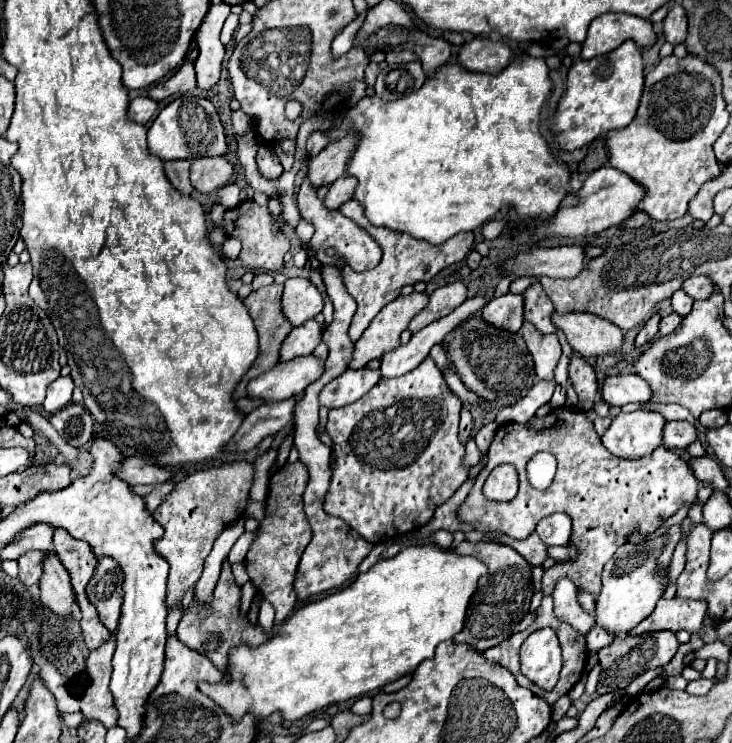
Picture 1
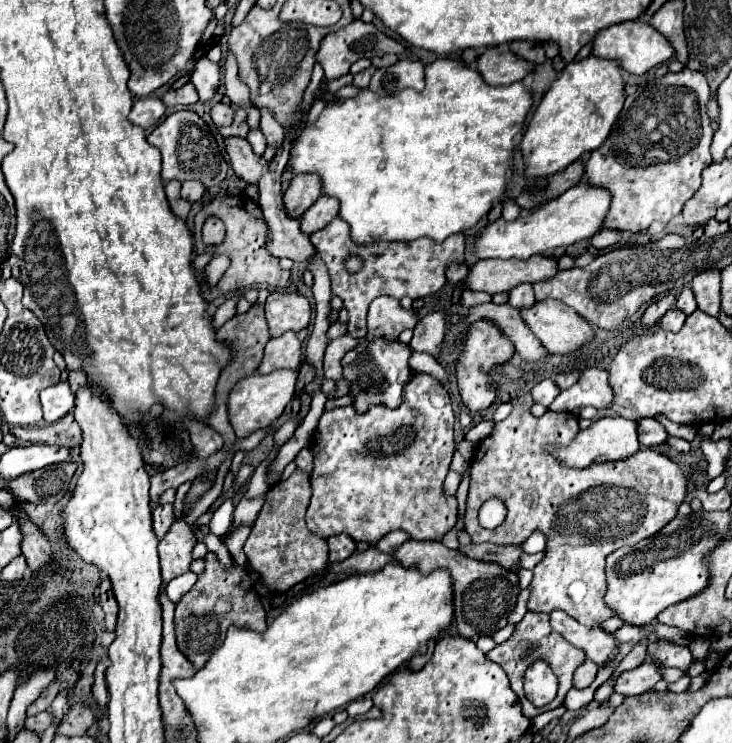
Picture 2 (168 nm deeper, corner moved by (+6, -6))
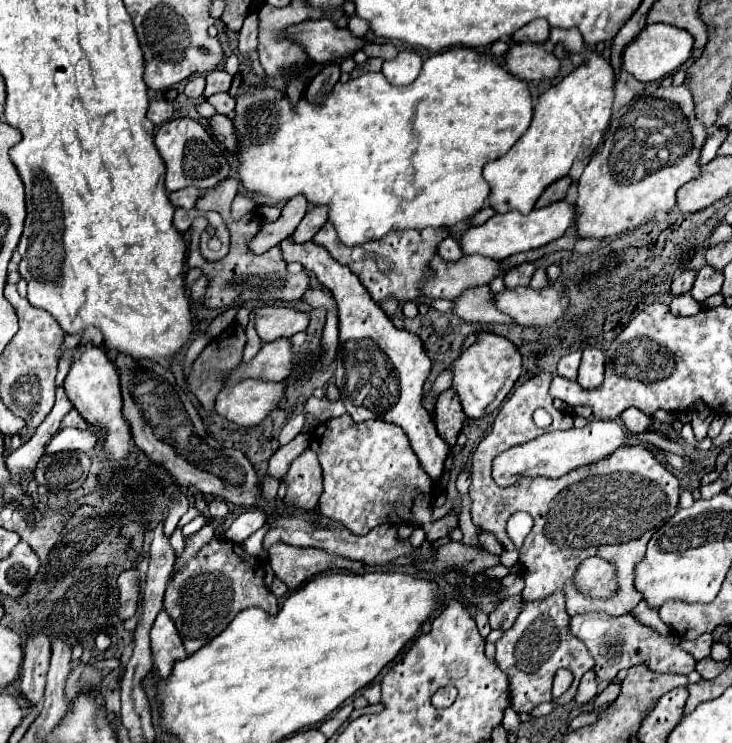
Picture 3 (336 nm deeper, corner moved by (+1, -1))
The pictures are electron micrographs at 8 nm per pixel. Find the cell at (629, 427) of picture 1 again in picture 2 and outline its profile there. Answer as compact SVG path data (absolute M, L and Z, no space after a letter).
M600 418L590 428L580 430L576 438L568 446L546 446L546 452L554 456L562 466L566 468L588 468L594 462L610 462L610 460L622 460L638 452L638 432L636 424L626 418Z

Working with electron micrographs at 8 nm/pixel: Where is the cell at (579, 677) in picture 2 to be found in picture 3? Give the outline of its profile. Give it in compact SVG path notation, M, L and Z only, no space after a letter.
M591 669L581 677L581 683L579 683L579 689L577 689L577 701L581 705L587 705L595 695L597 695L597 675Z

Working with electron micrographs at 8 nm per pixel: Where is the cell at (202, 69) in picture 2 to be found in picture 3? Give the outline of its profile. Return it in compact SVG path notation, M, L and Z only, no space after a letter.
M213 69L211 73L205 75L205 91L203 91L203 97L211 97L215 93L221 93L221 91L227 91L231 87L231 75L225 71L225 69Z

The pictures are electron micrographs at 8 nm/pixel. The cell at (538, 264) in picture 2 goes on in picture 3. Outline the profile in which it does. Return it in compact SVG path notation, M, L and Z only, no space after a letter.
M467 255L455 263L435 257L431 267L435 269L435 277L423 285L423 295L451 301L457 299L465 289L489 285L495 277L507 273L507 269L501 267L501 261L481 255Z

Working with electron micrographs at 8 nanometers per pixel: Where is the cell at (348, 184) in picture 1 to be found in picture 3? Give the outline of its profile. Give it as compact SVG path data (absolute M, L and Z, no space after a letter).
M315 205L313 209L307 211L307 215L301 219L299 227L295 229L293 233L293 241L297 243L305 243L305 241L311 241L313 235L323 227L323 223L327 221L327 213L329 213L329 207L327 205Z

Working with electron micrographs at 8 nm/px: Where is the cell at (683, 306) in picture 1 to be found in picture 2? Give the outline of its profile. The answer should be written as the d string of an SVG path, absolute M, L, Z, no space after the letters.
M684 288L676 300L676 308L680 308L686 316L690 316L698 306L696 306L696 298L694 298L694 292L692 288Z

